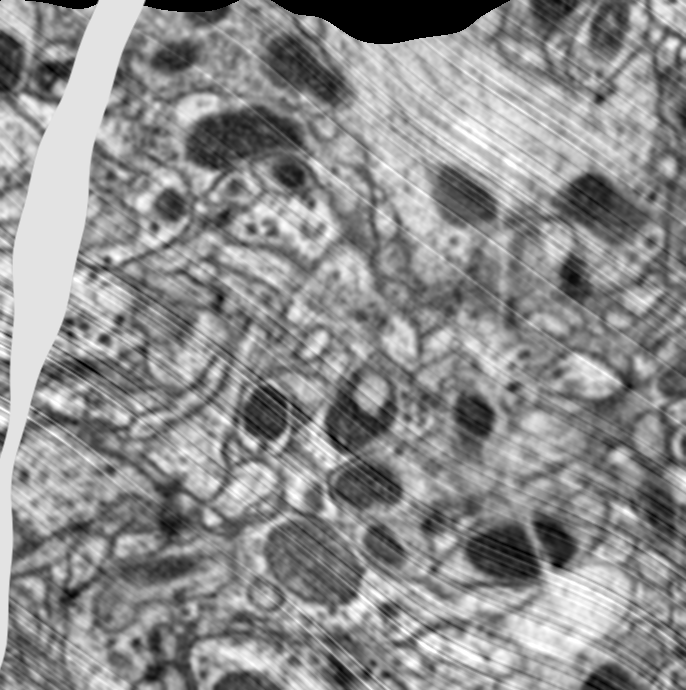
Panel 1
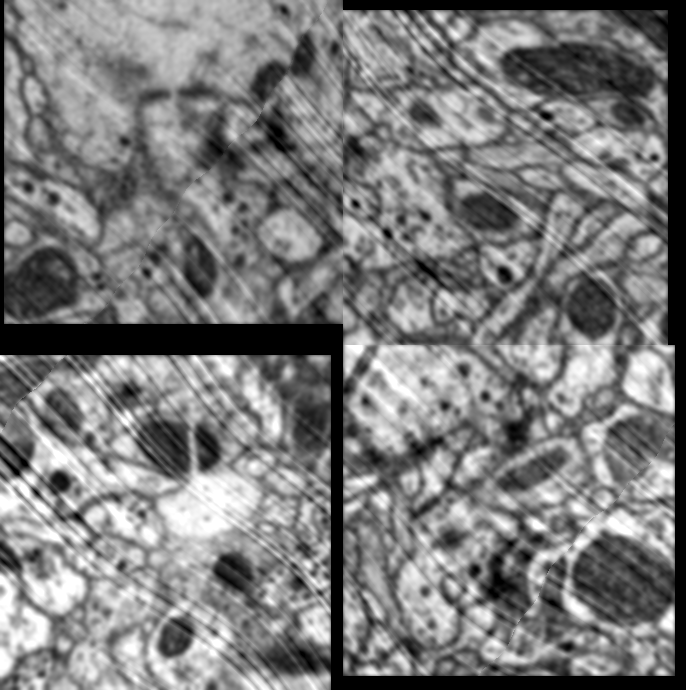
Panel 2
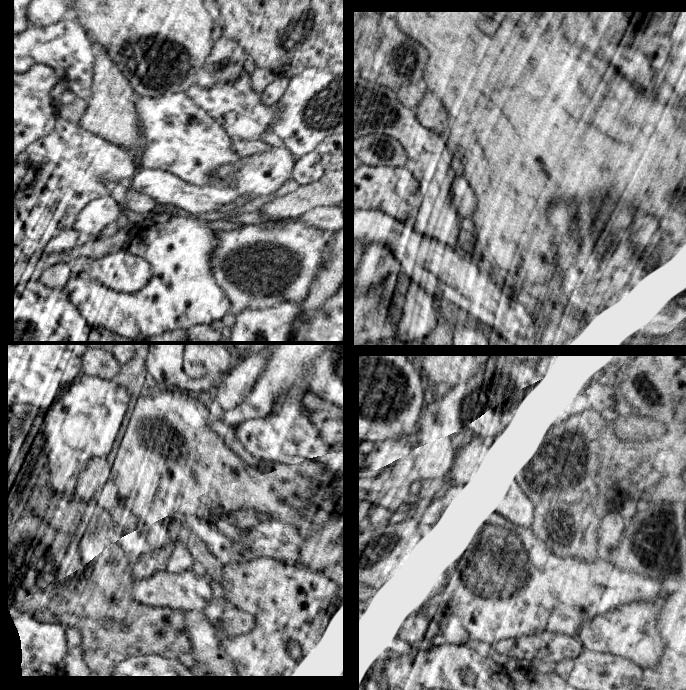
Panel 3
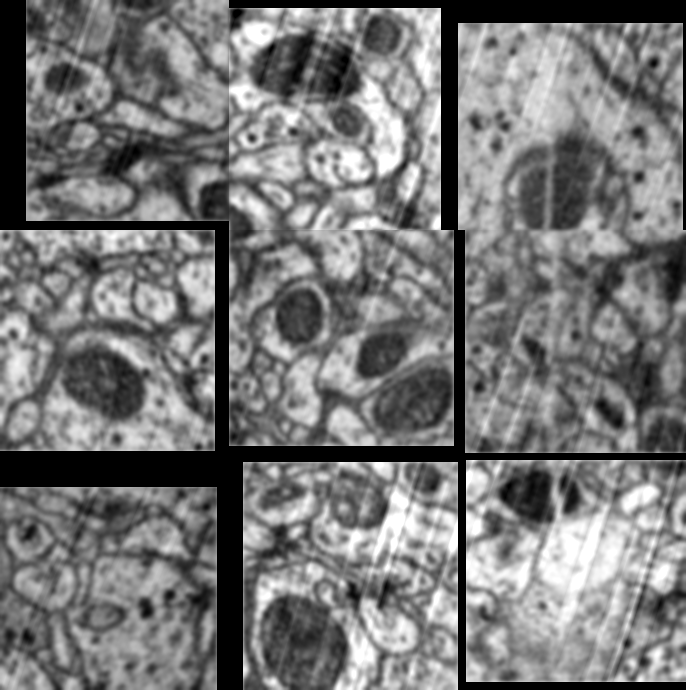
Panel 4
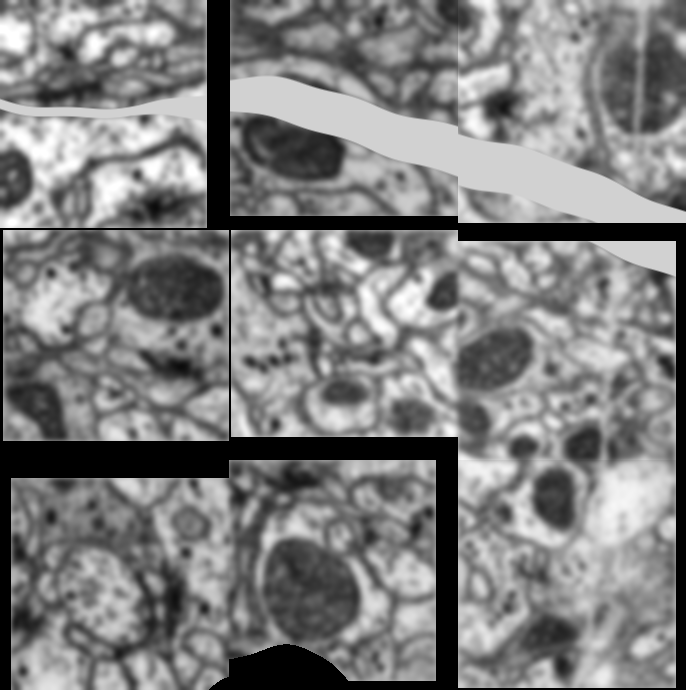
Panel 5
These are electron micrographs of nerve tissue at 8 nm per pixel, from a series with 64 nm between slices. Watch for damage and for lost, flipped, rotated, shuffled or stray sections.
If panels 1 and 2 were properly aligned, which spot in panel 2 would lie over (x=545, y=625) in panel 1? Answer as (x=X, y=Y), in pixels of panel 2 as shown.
(x=185, y=513)

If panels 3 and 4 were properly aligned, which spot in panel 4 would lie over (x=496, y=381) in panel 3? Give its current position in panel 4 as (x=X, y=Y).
(x=409, y=326)

